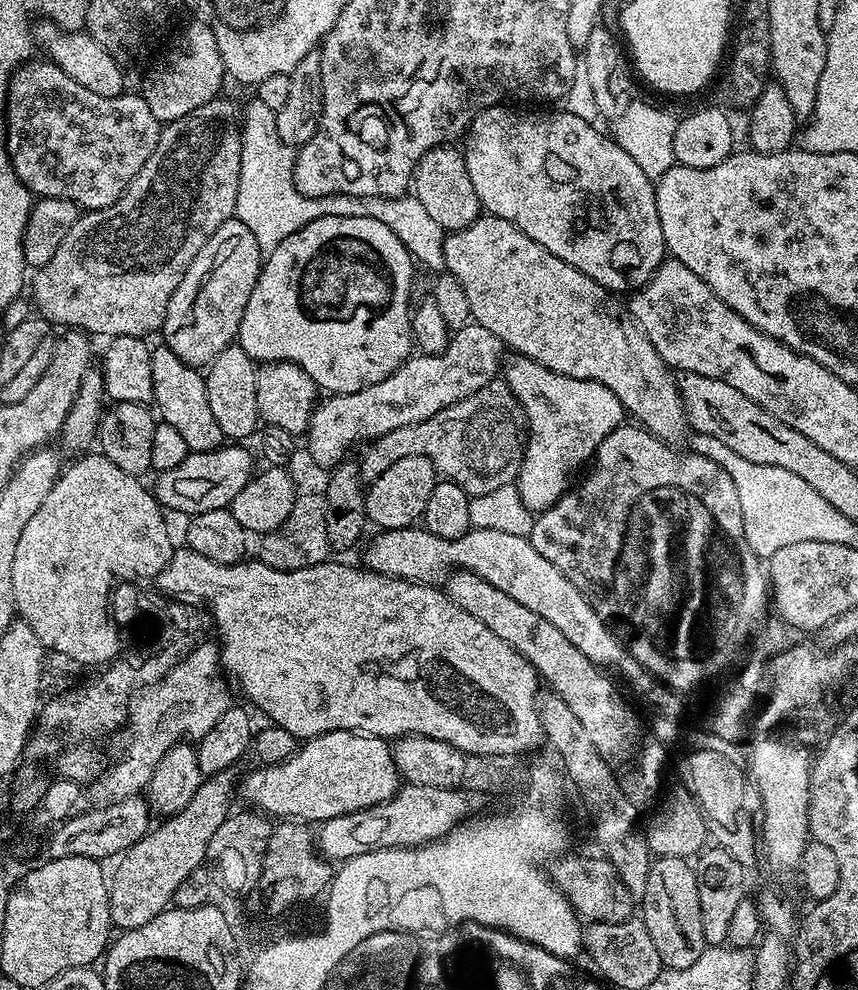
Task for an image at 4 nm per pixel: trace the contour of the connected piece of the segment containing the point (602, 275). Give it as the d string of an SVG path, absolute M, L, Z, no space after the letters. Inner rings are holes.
M497 106L486 108L483 112L478 113L462 140L466 171L470 174L470 182L474 182L474 190L478 193L481 209L487 215L497 216L518 226L518 230L522 230L522 234L534 238L534 242L538 242L538 246L550 250L550 254L562 258L562 262L570 262L570 266L582 270L582 274L586 274L613 294L621 294L620 292L631 294L646 282L650 282L650 278L660 269L660 265L666 259L666 249L662 238L662 222L658 222L656 189L653 181L642 170L642 166L638 166L638 162L634 162L634 158L630 158L630 154L626 154L626 150L622 150L622 146L618 146L611 135L604 133L603 136L590 121L583 120L582 117L575 116L572 112L544 112L548 110L503 112L504 110L503 107Z

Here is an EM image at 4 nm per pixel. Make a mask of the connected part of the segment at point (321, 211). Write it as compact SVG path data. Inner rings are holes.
M255 98L249 99L248 105L242 108L242 170L240 171L240 181L238 182L238 198L236 199L235 219L242 222L242 226L250 229L250 234L254 234L254 239L258 241L261 253L267 254L278 250L278 246L290 234L302 230L310 222L314 222L323 216L341 216L342 218L374 218L382 222L382 226L390 226L394 234L406 246L406 250L412 255L413 261L419 262L425 269L433 274L445 271L444 266L444 237L446 235L444 227L434 218L430 218L430 213L422 207L422 202L414 194L397 196L394 200L387 200L385 196L318 196L309 198L302 195L296 189L294 182L294 166L296 165L297 149L291 148L282 138L278 138L276 129L276 112L270 110L270 106Z

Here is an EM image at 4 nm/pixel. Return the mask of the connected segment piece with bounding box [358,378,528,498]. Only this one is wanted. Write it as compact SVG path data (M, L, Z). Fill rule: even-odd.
M497 378L472 396L422 422L398 426L398 430L390 430L390 434L377 436L363 449L364 457L359 457L358 463L360 475L371 482L390 470L398 458L425 456L434 462L437 473L462 486L471 498L490 494L490 490L498 490L498 486L513 483L520 473L527 442L526 414L506 381Z

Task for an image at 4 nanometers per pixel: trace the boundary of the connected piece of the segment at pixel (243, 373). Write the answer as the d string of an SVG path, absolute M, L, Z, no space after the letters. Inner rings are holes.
M233 342L229 348L222 350L218 358L207 365L204 385L206 386L206 402L210 402L210 410L218 421L218 427L229 441L244 442L244 439L261 423L258 410L258 382L256 370L258 364L248 357L239 343Z

